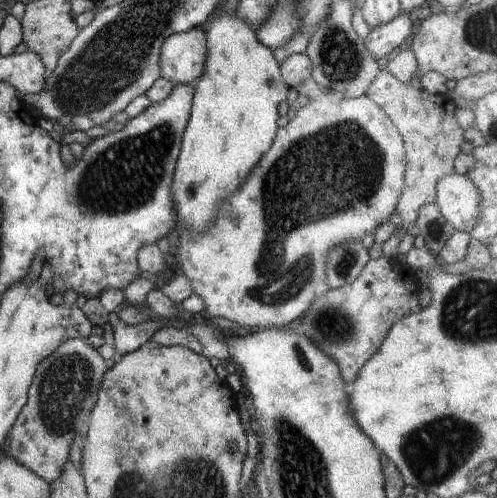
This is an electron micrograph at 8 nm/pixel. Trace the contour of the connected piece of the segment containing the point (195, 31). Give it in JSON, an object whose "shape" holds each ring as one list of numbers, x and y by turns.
{"shape":[[204,27,191,28,185,33,170,35,161,48,160,68,161,76,172,84,194,84,205,71,207,61,206,30]]}

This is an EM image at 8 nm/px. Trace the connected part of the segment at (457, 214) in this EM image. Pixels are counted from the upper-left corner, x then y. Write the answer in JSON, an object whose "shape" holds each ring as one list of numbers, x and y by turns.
{"shape":[[454,172,439,179,435,203,456,231,470,234,479,223,481,194,468,175]]}

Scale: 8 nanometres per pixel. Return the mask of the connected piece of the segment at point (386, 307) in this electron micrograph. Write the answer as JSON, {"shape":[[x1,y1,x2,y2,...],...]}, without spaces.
{"shape":[[369,259,360,276,350,284,335,289,323,289,312,301,308,310,300,316,305,336,317,347,328,354,338,365,342,378,347,385,356,380,358,371,372,358,386,338,390,327,406,315,420,312,418,295,424,284,417,279,415,269,396,259]]}

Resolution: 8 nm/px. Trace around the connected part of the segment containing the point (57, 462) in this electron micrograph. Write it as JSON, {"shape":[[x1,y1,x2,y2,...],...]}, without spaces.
{"shape":[[86,338,68,339,55,353,40,362,28,391,26,406,20,411,12,425,12,436,8,442,9,455,46,482,54,482,61,475,64,463,70,461,68,451,70,445,74,444,74,434,76,432,87,433,90,411,96,404,98,391,106,371,104,359,88,344]]}

